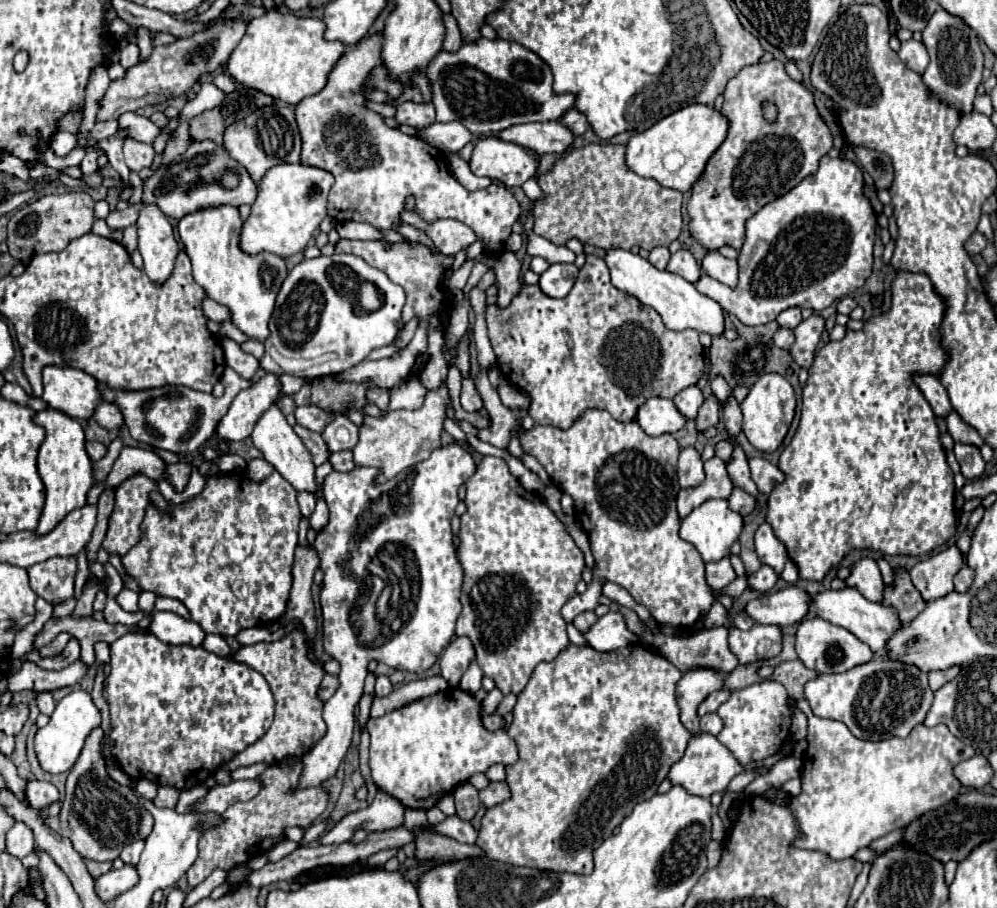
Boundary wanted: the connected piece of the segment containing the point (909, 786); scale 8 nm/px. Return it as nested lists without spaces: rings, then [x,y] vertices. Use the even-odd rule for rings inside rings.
[[[805,699],[797,701],[797,709],[807,715],[807,751],[803,755],[805,767],[801,775],[801,793],[787,799],[787,809],[799,823],[799,835],[793,839],[793,847],[821,851],[833,861],[843,861],[853,857],[861,847],[869,847],[875,839],[907,827],[911,821],[927,811],[933,811],[949,803],[961,789],[961,783],[951,773],[953,765],[975,755],[973,747],[961,743],[945,725],[933,729],[923,723],[917,725],[907,739],[887,739],[887,741],[863,741],[857,739],[845,723],[835,719],[825,719],[813,715]]]

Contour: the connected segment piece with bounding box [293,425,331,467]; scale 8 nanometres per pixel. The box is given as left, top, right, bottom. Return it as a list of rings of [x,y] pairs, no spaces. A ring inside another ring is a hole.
[[[295,425],[293,427],[297,431],[297,435],[301,437],[303,445],[309,449],[311,457],[313,457],[313,463],[319,467],[323,465],[329,457],[331,457],[331,451],[327,449],[327,443],[323,441],[321,433],[315,433],[315,431],[309,431],[307,427],[301,427],[301,425]]]

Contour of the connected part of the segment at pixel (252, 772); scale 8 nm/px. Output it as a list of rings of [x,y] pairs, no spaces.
[[[265,763],[253,765],[253,767],[239,767],[235,771],[231,771],[231,781],[241,781],[241,779],[255,779],[261,771],[265,771]]]

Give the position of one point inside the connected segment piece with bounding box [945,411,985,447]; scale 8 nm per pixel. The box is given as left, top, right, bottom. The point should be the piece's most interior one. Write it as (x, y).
(958, 429)

